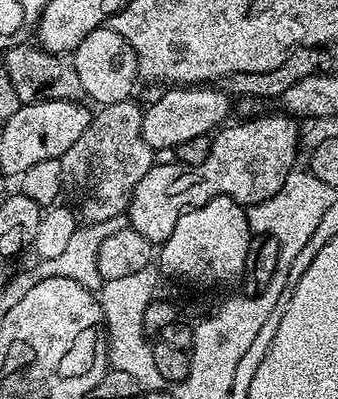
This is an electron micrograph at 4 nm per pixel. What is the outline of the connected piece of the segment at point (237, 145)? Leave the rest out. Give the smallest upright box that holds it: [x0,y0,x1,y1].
[130,113,300,245]

